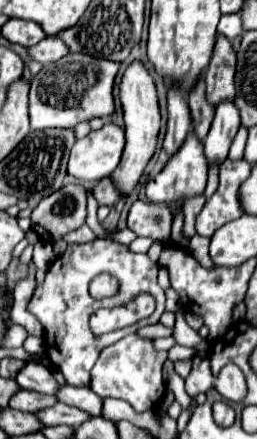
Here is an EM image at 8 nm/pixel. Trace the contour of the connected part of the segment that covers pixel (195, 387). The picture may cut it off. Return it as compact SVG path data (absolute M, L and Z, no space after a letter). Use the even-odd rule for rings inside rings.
M204 349L198 351L198 355L194 357L194 369L186 377L186 393L190 397L196 397L198 393L206 393L206 389L210 389L212 385L214 385L214 375L210 373L208 351Z

